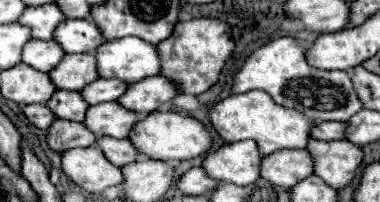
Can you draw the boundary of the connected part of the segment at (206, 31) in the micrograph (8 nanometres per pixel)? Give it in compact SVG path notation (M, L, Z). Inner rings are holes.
M196 18L188 22L176 24L170 38L158 44L158 52L162 56L162 76L174 80L180 86L182 94L202 94L210 86L218 82L218 74L222 72L226 60L232 56L236 44L232 40L232 28L216 18Z

